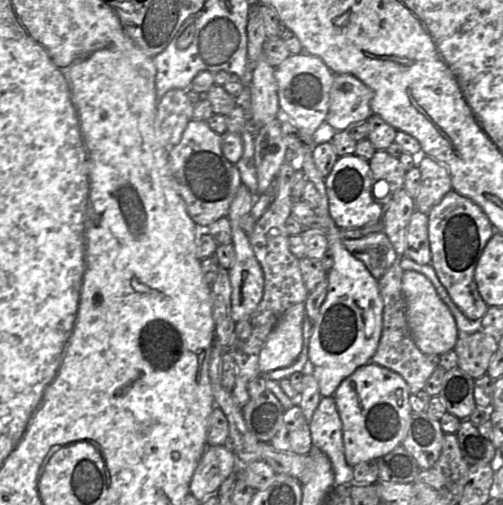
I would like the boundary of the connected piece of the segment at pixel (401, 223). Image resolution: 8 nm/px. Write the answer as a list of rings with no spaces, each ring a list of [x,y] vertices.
[[[402,188],[383,207],[381,229],[388,237],[399,257],[405,256],[405,234],[415,208],[414,199]]]

